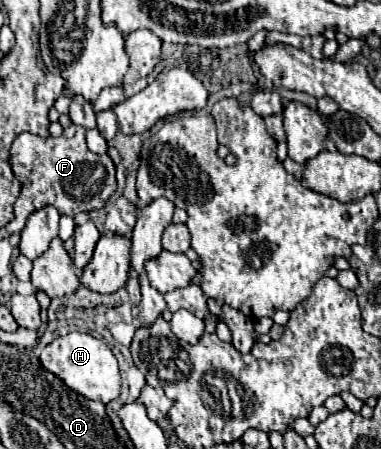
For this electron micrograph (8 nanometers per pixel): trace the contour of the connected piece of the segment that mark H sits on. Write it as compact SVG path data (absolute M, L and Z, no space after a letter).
M69 332L65 336L55 338L51 344L37 350L37 358L47 372L55 374L69 390L73 390L79 396L85 396L89 400L97 400L103 404L119 396L121 376L117 368L117 358L113 356L111 348L103 340L93 338L87 332Z

